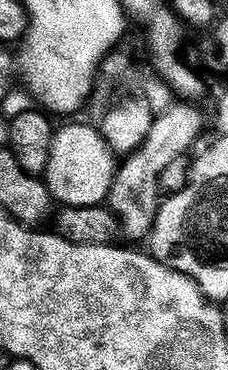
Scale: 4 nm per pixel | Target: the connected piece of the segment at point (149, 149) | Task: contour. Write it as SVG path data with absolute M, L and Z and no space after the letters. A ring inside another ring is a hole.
M184 104L188 105L172 105L161 117L160 114L153 116L152 126L143 144L125 160L128 161L125 165L123 162L119 166L112 189L106 198L106 205L113 215L119 218L119 230L124 237L147 238L152 228L152 220L156 218L158 196L156 197L157 190L154 187L159 186L162 167L166 167L170 159L187 154L187 149L195 143L204 121L206 125L206 117L192 106L195 104Z

